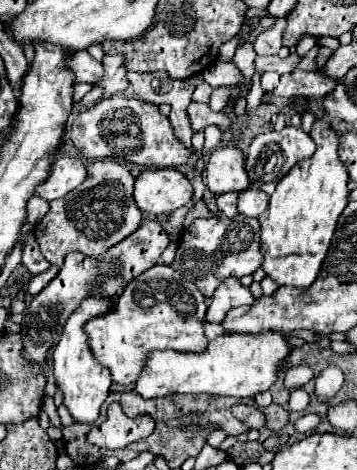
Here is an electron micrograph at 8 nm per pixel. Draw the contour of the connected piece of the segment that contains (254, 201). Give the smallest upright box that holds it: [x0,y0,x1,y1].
[239,189,269,219]

